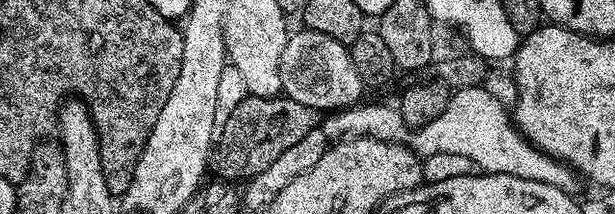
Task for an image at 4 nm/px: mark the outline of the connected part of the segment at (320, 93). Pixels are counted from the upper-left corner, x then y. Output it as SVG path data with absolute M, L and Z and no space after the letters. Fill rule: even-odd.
M297 29L297 33L295 30L289 36L286 51L282 51L283 96L317 111L339 111L355 106L361 100L359 97L366 93L366 87L358 71L354 71L351 48L345 42L330 39L330 35L322 35L313 29Z

